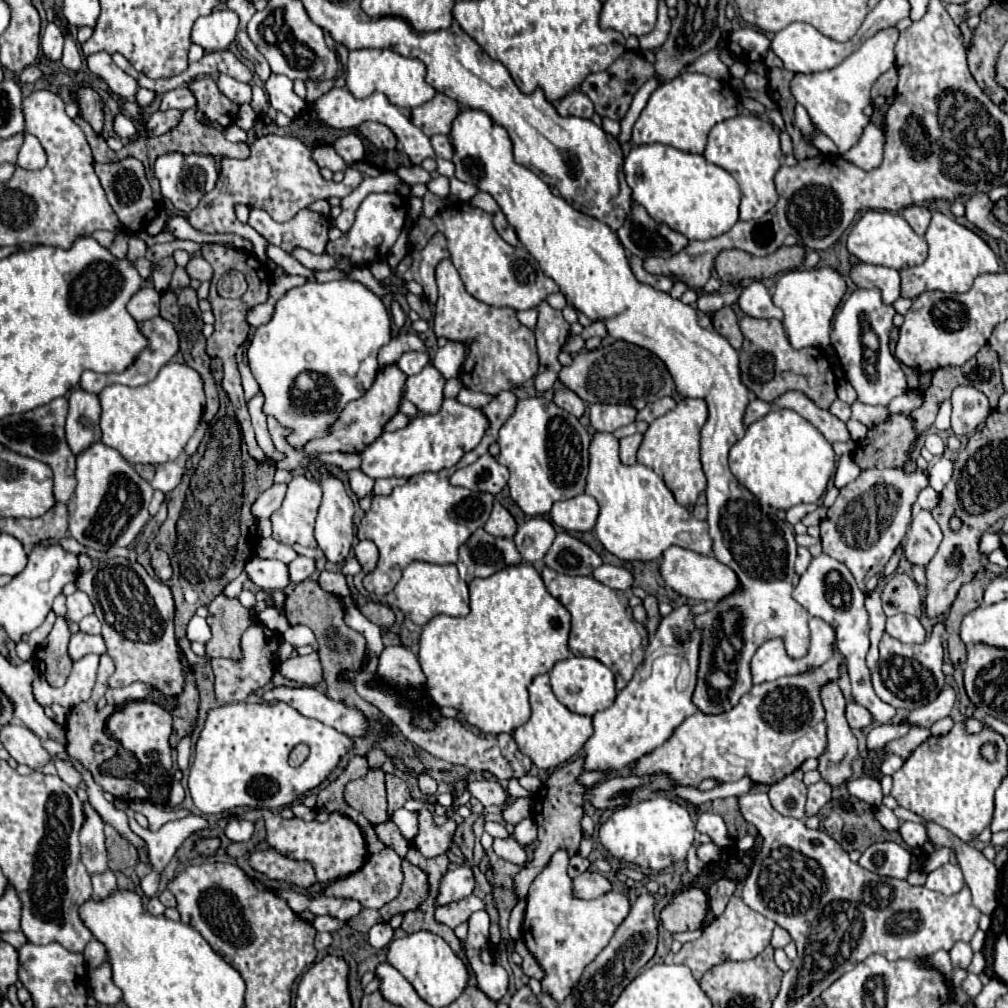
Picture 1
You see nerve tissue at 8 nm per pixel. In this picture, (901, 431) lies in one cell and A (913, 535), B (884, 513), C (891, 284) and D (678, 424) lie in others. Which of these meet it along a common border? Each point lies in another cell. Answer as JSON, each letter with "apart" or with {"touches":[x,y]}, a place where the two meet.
{"A":"apart","B":{"touches":[883,468]},"C":"apart","D":"apart"}

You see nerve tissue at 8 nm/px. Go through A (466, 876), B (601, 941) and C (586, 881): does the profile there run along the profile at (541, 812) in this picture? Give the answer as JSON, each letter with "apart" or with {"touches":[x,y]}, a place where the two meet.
{"A":"apart","B":{"touches":[545,866]},"C":"apart"}

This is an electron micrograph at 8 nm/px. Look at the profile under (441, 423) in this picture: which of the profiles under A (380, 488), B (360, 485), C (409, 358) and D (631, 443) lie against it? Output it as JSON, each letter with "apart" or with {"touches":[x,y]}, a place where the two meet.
{"A":{"touches":[391,476]},"B":{"touches":[366,474]},"C":"apart","D":"apart"}

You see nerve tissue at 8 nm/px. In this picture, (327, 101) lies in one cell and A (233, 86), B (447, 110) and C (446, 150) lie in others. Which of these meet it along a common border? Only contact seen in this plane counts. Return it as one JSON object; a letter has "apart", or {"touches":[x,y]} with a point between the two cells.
{"A":"apart","B":{"touches":[416,126]},"C":{"touches":[432,147]}}

